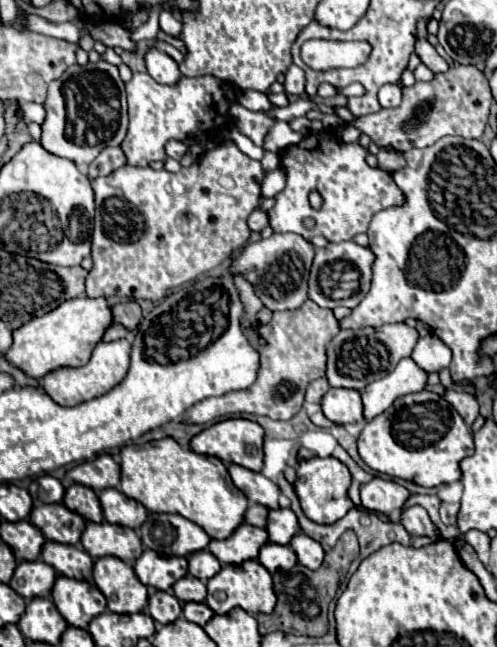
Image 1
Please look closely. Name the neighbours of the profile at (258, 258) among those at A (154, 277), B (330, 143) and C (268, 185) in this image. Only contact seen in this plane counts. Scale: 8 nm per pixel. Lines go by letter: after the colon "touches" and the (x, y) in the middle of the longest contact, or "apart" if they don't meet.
A: touches (238, 250)
B: touches (293, 232)
C: apart

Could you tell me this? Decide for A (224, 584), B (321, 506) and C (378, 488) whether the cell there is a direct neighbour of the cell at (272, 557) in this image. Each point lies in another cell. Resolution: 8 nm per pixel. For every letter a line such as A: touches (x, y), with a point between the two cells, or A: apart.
A: touches (264, 566)
B: apart
C: apart

